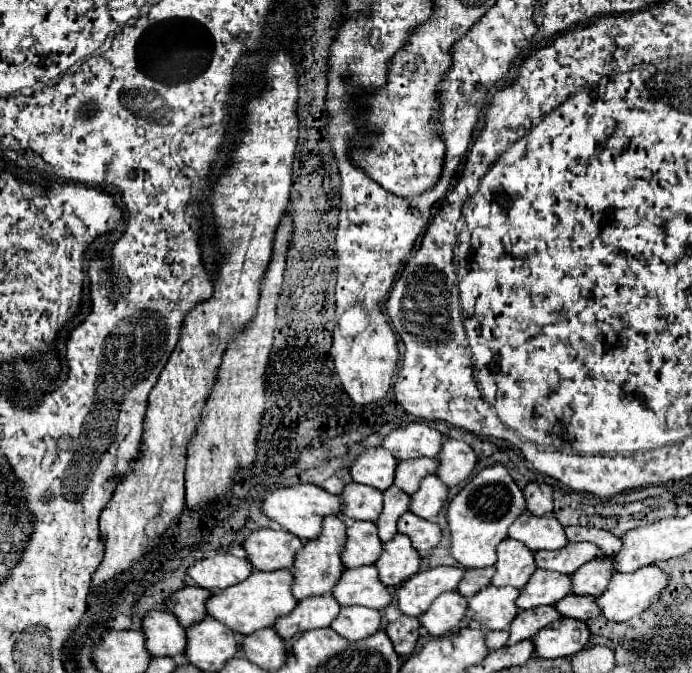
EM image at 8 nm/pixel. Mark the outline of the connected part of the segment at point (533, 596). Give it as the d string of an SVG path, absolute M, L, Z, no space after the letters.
M537 570L525 584L521 596L517 598L517 606L519 610L531 610L545 604L557 604L567 594L571 594L571 576Z

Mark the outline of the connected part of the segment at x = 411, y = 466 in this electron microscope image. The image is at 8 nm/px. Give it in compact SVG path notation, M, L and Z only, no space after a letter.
M417 458L417 460L399 462L395 474L395 486L407 494L413 494L417 492L425 476L437 472L437 466L439 466L437 458Z

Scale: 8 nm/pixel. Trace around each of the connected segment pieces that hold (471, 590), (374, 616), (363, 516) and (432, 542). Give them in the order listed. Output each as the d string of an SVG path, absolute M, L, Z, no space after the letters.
M489 566L489 568L473 568L473 570L467 570L461 584L457 586L457 590L461 592L461 596L465 598L471 598L475 596L477 592L481 592L481 588L487 588L491 578L493 578L493 572L495 572L495 566Z
M361 606L341 608L341 614L333 620L331 628L347 640L363 640L381 628L381 614L377 610Z
M351 482L341 492L341 498L345 502L345 506L343 506L345 516L349 516L353 520L371 520L371 522L375 522L377 516L381 514L383 494L377 492L377 488L369 488L365 484Z
M405 512L399 522L397 522L397 530L401 534L407 534L413 542L413 546L421 552L425 550L431 550L435 548L441 538L443 538L443 532L439 528L437 522L429 522L429 520L423 520L419 516L413 516L411 512Z

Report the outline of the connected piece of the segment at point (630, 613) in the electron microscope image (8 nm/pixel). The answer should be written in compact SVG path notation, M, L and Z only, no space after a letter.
M659 566L639 568L631 574L615 574L609 588L597 598L603 616L621 622L645 612L669 586L669 576Z

